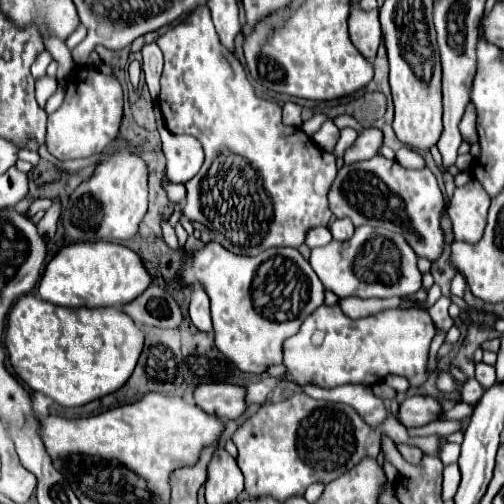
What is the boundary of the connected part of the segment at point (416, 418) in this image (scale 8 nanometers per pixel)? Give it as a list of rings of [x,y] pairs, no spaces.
[[[406,397],[400,403],[396,419],[406,427],[422,427],[440,415],[440,403],[432,397]]]

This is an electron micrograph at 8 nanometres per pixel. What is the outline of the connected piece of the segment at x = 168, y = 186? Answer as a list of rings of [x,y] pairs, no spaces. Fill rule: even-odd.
[[[162,177],[162,187],[172,203],[184,203],[186,199],[186,187],[180,183],[172,183],[168,177]]]

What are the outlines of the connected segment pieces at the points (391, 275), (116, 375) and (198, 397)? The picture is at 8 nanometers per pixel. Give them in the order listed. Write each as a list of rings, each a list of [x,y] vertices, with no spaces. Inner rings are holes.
[[[370,225],[356,227],[356,233],[348,241],[330,241],[326,247],[312,249],[309,263],[324,287],[338,297],[360,297],[360,299],[370,299],[370,297],[402,297],[402,295],[412,295],[422,287],[422,275],[416,267],[418,255],[408,247],[402,235],[392,233],[388,229],[374,229]]]
[[[28,293],[18,297],[8,313],[4,345],[14,373],[30,389],[52,397],[62,407],[78,407],[120,389],[128,381],[142,353],[144,333],[134,325],[130,317],[124,317],[124,311],[120,311],[118,307],[68,309],[68,307],[56,307]]]
[[[202,383],[194,389],[194,403],[208,415],[220,417],[222,421],[238,419],[244,405],[244,389],[230,383]]]

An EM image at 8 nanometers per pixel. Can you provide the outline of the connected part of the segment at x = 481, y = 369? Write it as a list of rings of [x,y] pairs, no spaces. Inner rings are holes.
[[[478,363],[476,365],[476,379],[478,383],[488,389],[496,383],[496,371],[494,371],[494,365],[486,365],[486,363]]]

